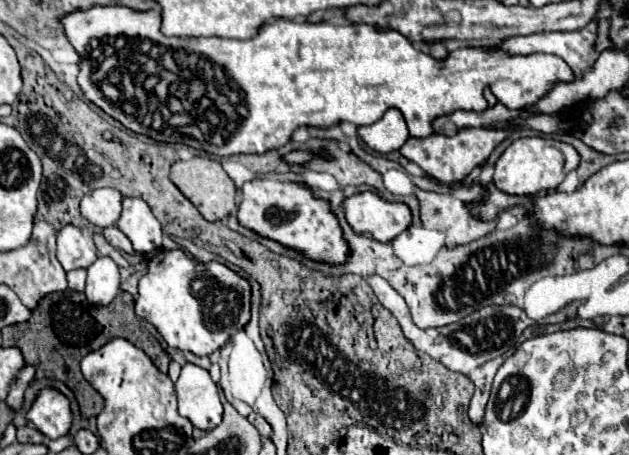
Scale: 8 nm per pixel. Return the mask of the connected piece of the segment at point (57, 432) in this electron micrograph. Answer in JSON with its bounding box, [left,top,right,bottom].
[28,389,72,439]

